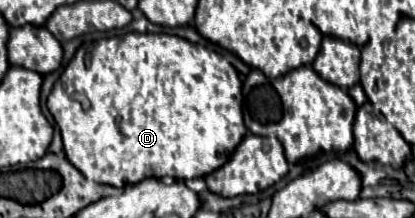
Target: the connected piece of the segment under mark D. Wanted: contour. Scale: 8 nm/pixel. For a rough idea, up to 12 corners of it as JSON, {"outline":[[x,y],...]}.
{"outline":[[166,33],[84,43],[48,95],[100,185],[212,173],[238,71]]}

